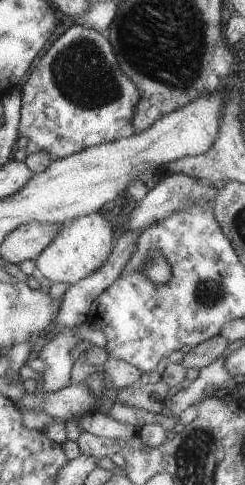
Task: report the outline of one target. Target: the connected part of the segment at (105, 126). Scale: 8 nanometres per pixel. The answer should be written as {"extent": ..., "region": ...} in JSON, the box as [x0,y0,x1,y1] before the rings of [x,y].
{"extent":[19,22,141,161],"region":[[[75,22],[39,59],[20,91],[19,134],[28,141],[25,155],[43,152],[54,161],[119,140],[129,134],[141,100],[139,85],[119,67],[107,34]]]}

